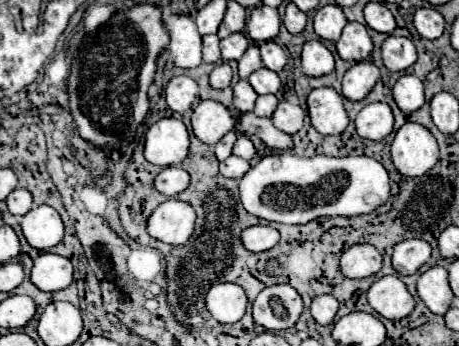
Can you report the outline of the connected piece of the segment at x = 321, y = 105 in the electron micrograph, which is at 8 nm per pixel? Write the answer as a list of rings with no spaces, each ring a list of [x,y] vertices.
[[[315,88],[309,94],[307,106],[311,124],[321,134],[343,134],[349,124],[343,96],[339,96],[333,88]]]

